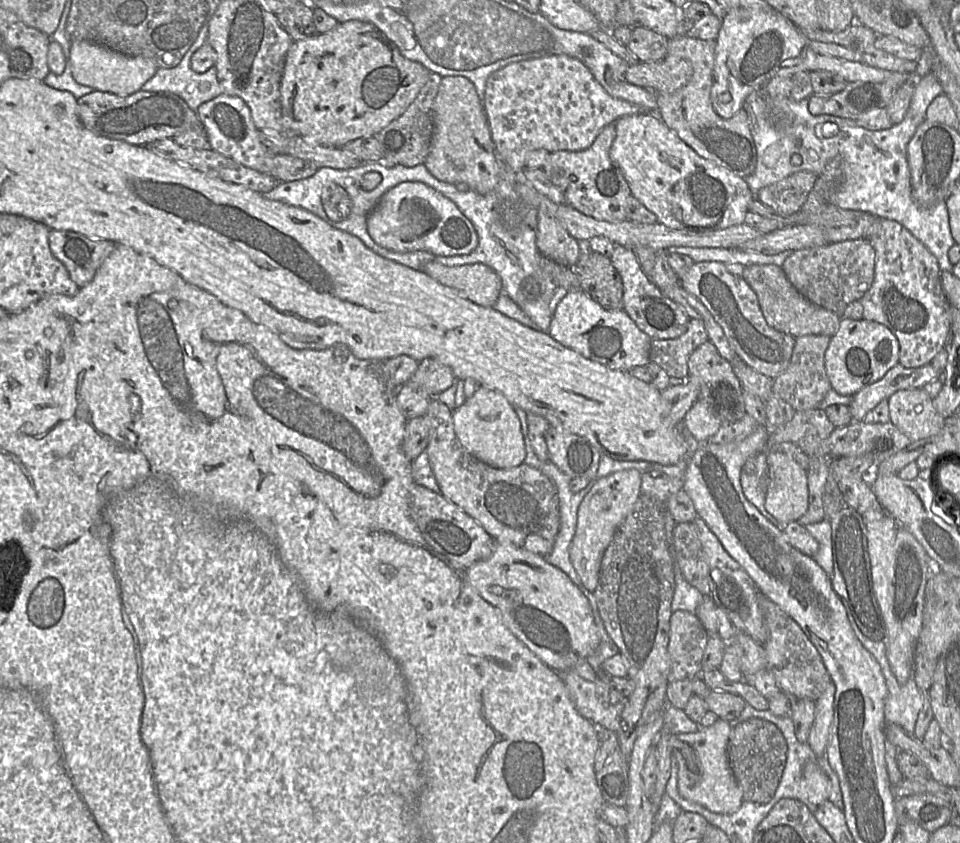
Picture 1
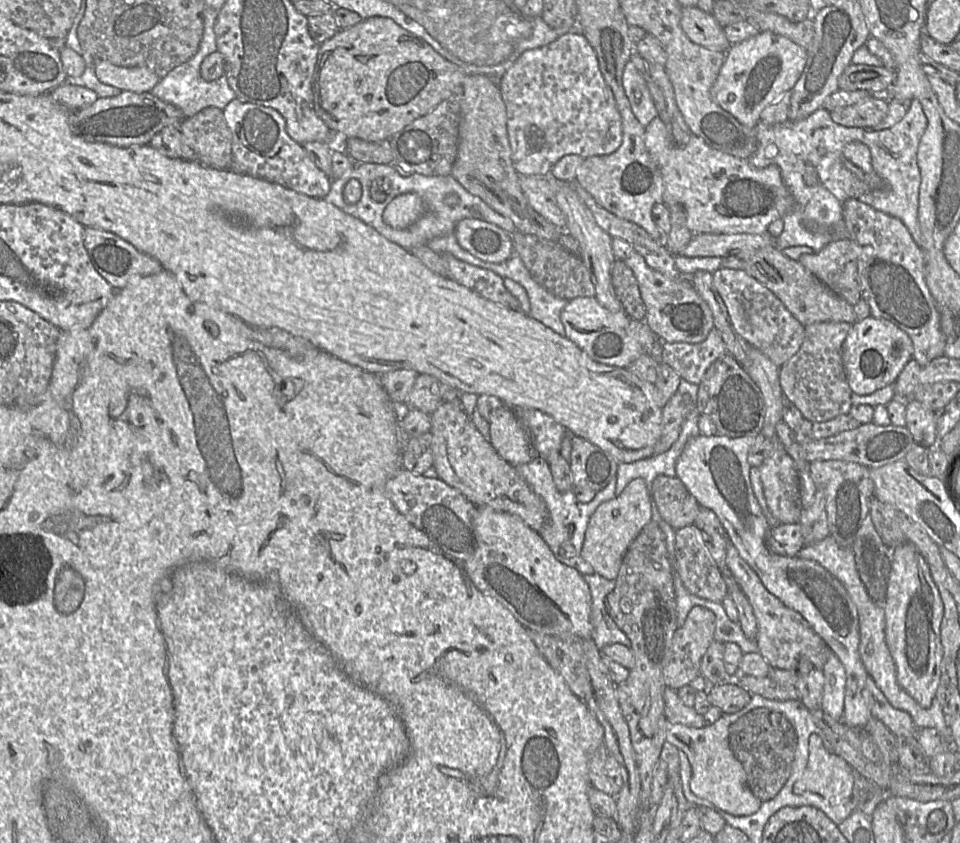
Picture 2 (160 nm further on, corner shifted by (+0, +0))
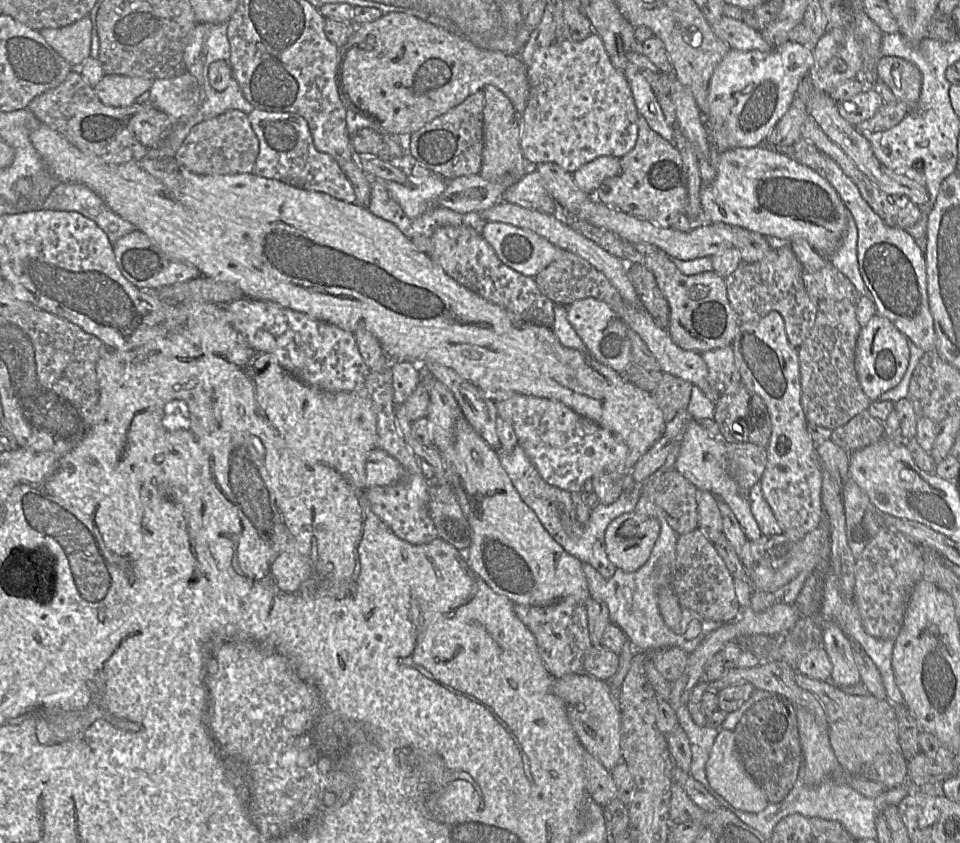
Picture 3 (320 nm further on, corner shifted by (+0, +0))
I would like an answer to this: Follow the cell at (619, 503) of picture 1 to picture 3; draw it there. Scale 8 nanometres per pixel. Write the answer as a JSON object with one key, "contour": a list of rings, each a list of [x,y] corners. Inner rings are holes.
{"contour":[[[624,513],[608,525],[605,549],[608,559],[624,572],[633,572],[647,562],[660,532],[655,518]]]}

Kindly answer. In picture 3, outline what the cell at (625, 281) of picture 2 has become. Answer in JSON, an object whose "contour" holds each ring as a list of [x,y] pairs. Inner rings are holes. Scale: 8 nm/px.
{"contour":[[[640,263],[628,264],[628,277],[637,293],[640,306],[652,317],[657,325],[667,329],[669,305],[661,293],[653,273]]]}

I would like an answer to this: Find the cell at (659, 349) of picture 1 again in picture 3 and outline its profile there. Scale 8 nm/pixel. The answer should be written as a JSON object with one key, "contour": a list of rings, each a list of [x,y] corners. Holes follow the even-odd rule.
{"contour":[[[731,346],[700,353],[708,368],[708,381],[720,394],[736,393],[743,385]]]}

